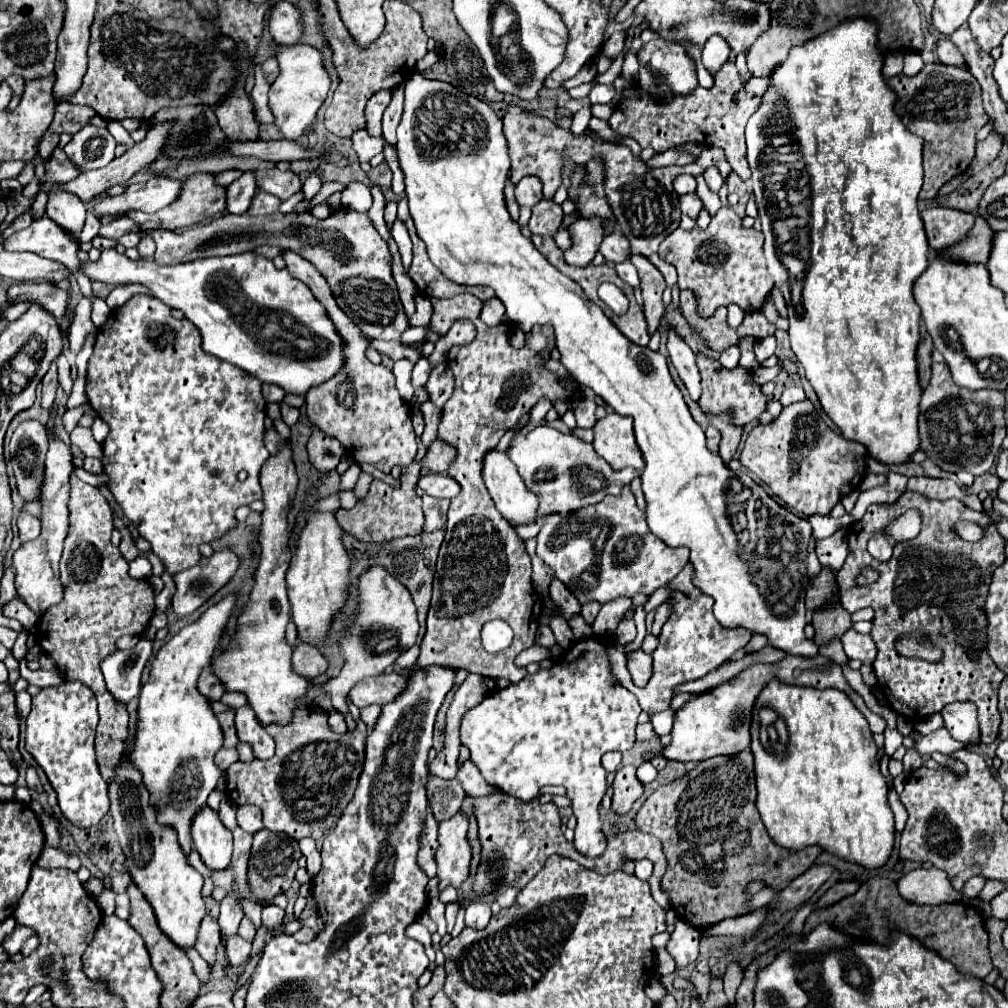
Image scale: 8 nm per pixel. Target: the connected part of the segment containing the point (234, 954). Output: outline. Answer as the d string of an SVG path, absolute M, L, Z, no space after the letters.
M240 935L230 937L230 941L226 941L226 953L228 953L230 965L234 969L244 967L250 959L250 949L252 949L252 945L248 941L244 941Z

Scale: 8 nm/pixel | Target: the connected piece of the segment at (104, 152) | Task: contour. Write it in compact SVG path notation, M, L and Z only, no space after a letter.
M90 123L72 135L64 151L76 165L80 165L80 169L90 171L108 165L114 159L114 147L116 141L108 129Z

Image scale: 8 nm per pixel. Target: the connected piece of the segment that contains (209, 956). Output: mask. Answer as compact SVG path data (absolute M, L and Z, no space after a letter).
M206 915L200 923L198 929L198 939L196 939L196 951L206 959L208 965L214 963L214 951L220 945L220 933L218 933L218 923Z

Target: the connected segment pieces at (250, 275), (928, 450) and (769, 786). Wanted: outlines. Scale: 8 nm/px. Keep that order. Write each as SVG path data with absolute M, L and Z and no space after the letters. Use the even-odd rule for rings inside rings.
M104 249L98 261L82 261L80 273L90 281L126 285L138 283L144 285L154 297L164 301L168 307L184 311L202 333L202 347L206 353L224 359L232 365L238 365L246 373L258 377L262 383L278 385L286 393L306 395L308 389L318 387L332 379L344 361L344 337L338 333L336 325L330 321L326 309L312 297L308 285L288 275L286 269L276 269L272 261L256 253L240 253L230 257L210 257L202 261L186 261L178 265L158 265L148 259L128 259L116 249Z
M932 363L932 379L920 399L920 449L942 471L956 473L964 469L972 475L988 473L1006 437L1004 403L1004 391L962 389L952 381L946 363Z
M774 677L764 685L754 703L750 735L758 787L756 807L774 843L788 849L820 845L822 849L868 869L886 863L894 845L894 815L886 803L888 787L880 773L878 747L872 739L868 721L844 691L834 687L814 689L784 685ZM776 719L784 721L786 733L776 731Z

